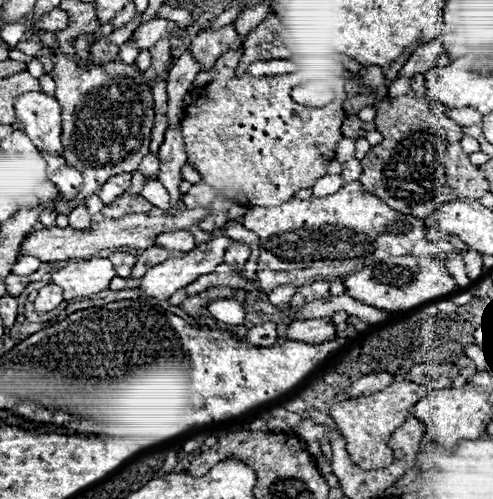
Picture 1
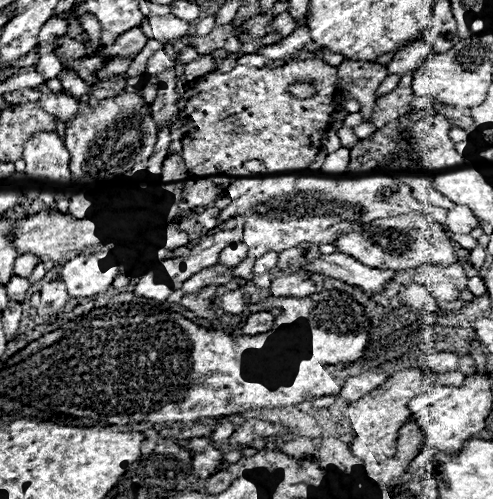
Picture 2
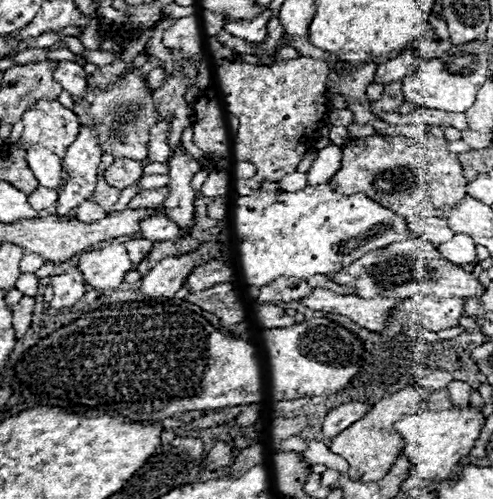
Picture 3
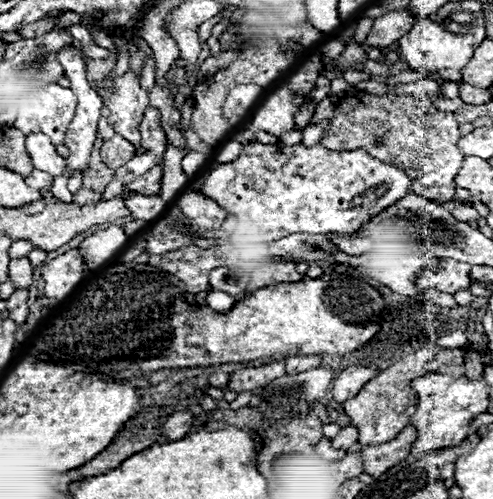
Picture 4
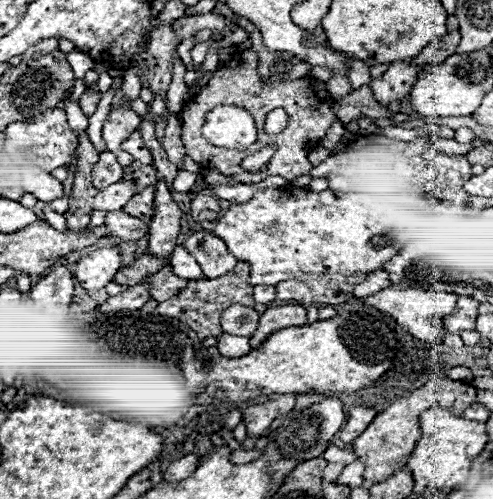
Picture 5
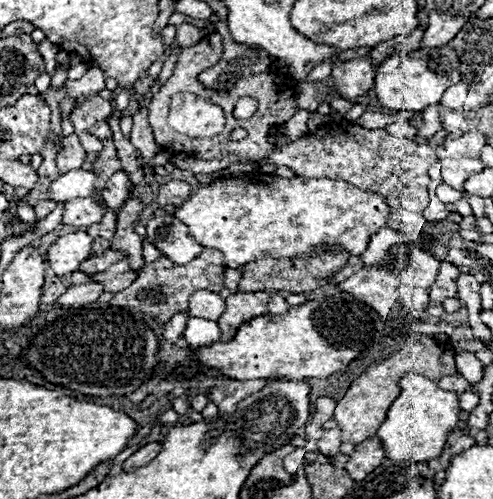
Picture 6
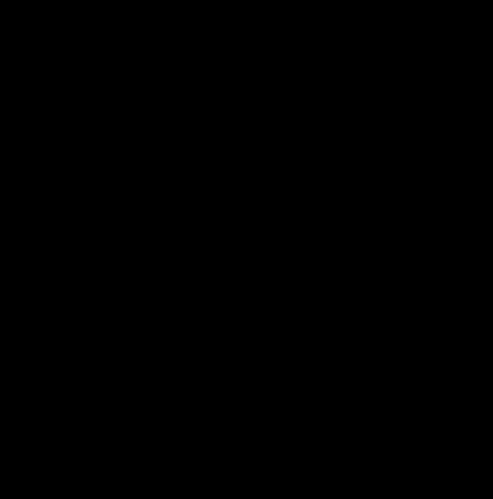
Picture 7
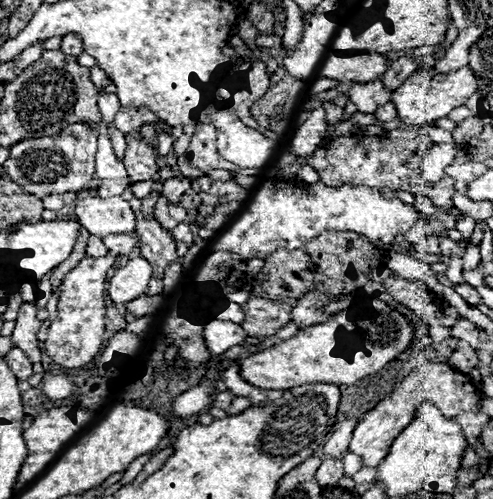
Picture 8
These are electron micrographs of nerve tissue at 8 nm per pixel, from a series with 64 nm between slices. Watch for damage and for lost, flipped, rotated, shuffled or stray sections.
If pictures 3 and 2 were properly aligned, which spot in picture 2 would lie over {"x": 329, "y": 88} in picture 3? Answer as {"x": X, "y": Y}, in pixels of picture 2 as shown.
{"x": 336, "y": 90}

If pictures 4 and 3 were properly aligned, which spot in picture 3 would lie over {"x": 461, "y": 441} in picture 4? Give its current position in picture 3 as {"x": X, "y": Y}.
{"x": 447, "y": 479}

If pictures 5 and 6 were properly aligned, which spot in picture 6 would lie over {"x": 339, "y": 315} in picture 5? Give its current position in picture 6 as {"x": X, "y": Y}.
{"x": 305, "y": 301}

